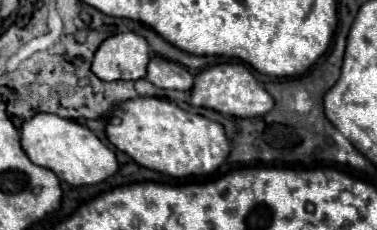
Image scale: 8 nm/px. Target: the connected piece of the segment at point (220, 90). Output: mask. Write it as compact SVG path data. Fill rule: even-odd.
M220 64L208 70L202 70L192 88L192 104L212 108L220 114L236 116L236 118L258 118L272 110L272 96L258 84L258 80L250 74L250 70L242 64Z

